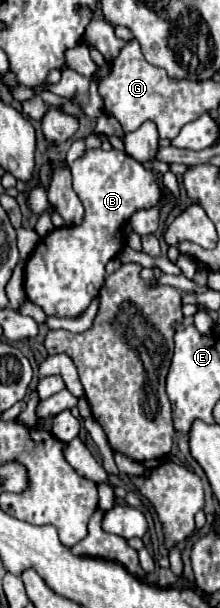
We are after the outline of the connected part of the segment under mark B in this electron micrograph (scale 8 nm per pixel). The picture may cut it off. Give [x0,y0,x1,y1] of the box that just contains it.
[24,149,162,317]

